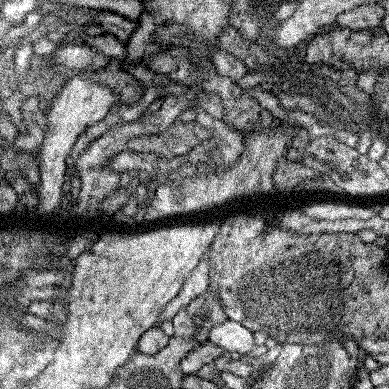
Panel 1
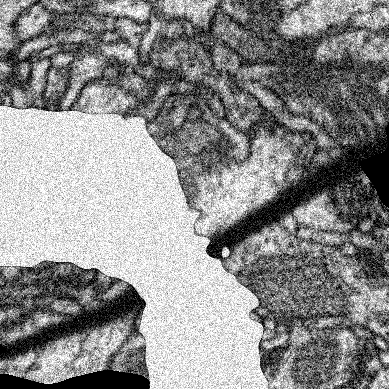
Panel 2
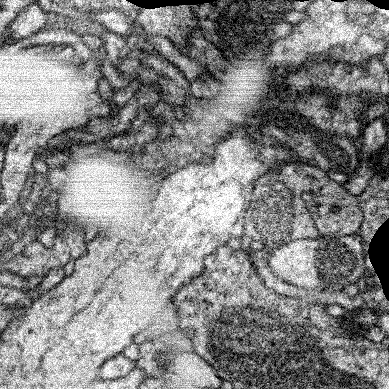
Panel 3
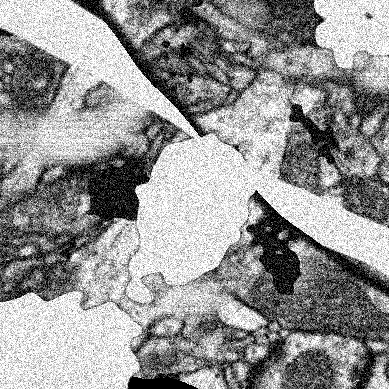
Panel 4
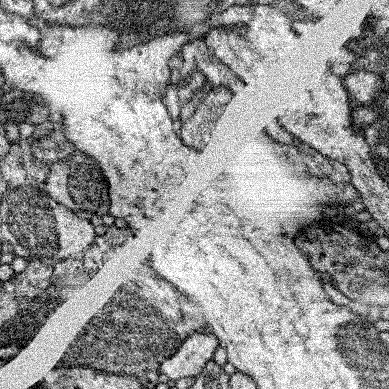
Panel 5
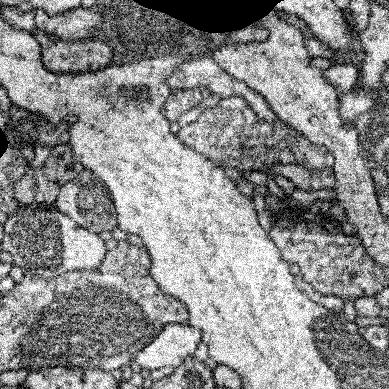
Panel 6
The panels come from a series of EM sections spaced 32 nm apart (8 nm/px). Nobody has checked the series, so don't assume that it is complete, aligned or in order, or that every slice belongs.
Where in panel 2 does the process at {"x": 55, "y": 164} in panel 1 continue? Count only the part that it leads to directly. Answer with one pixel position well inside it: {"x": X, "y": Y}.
{"x": 102, "y": 106}

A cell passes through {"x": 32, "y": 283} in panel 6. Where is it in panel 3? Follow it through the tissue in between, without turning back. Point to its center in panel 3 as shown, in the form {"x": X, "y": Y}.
{"x": 262, "y": 349}

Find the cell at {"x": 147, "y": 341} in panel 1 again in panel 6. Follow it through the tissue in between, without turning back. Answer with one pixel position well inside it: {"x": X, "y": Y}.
{"x": 223, "y": 376}

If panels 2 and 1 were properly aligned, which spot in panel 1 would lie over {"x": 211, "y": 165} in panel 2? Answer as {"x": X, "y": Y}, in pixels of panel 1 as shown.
{"x": 198, "y": 166}

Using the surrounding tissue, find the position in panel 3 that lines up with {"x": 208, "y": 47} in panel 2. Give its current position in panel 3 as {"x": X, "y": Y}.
{"x": 187, "y": 72}

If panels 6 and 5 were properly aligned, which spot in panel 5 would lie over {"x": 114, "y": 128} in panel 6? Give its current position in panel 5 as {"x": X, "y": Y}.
{"x": 117, "y": 118}

